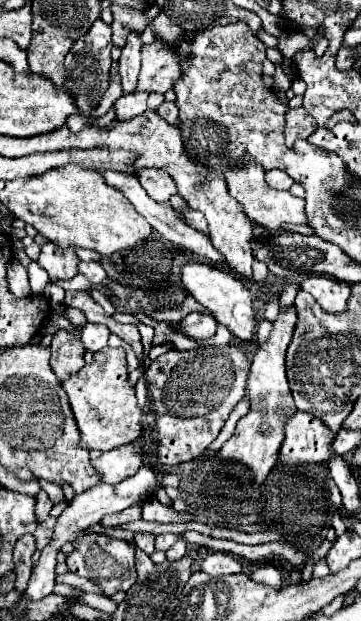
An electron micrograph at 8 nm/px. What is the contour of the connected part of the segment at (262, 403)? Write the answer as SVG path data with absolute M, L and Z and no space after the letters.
M289 309L285 313L279 313L279 317L273 321L273 331L269 339L263 343L263 347L255 353L251 363L251 373L247 379L247 397L251 401L251 409L245 417L239 419L233 437L217 451L219 461L235 461L243 465L251 475L255 487L261 487L269 471L277 463L277 451L285 439L285 419L289 419L297 409L289 391L289 383L285 377L285 351L293 335L297 315L295 309Z

